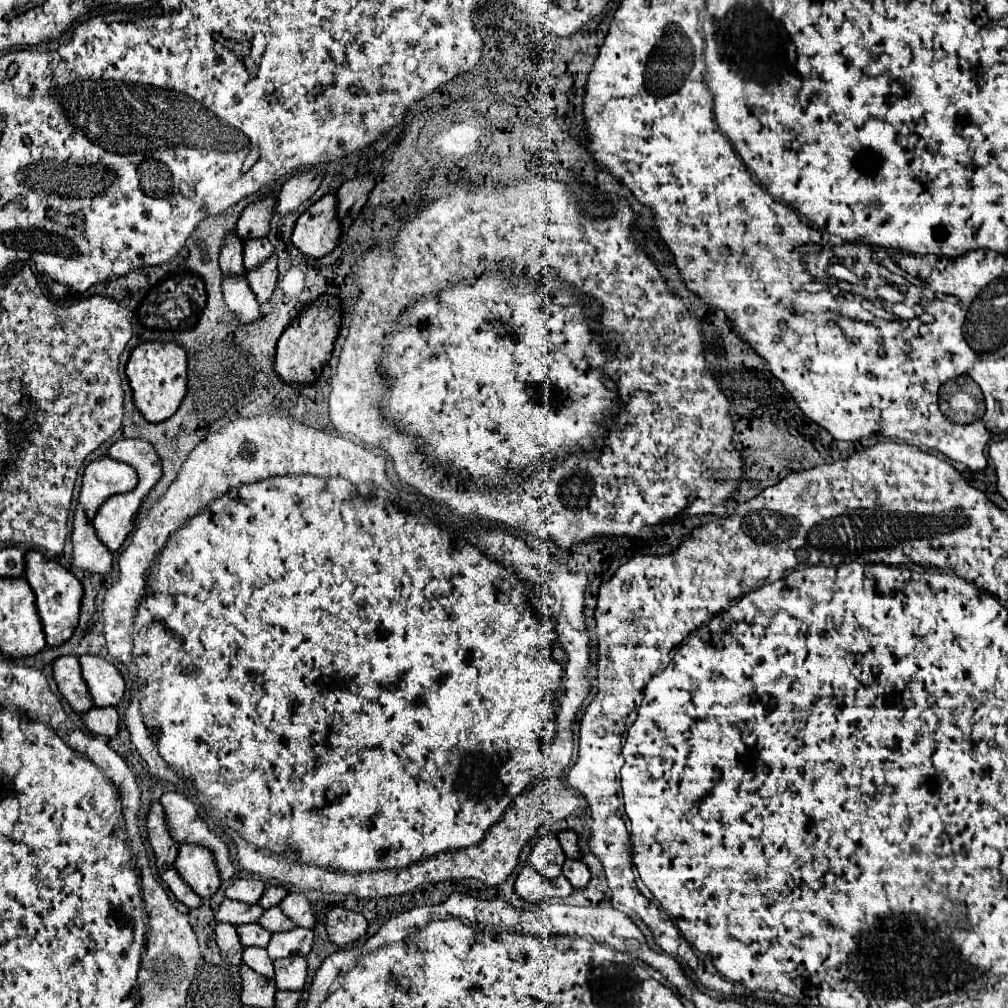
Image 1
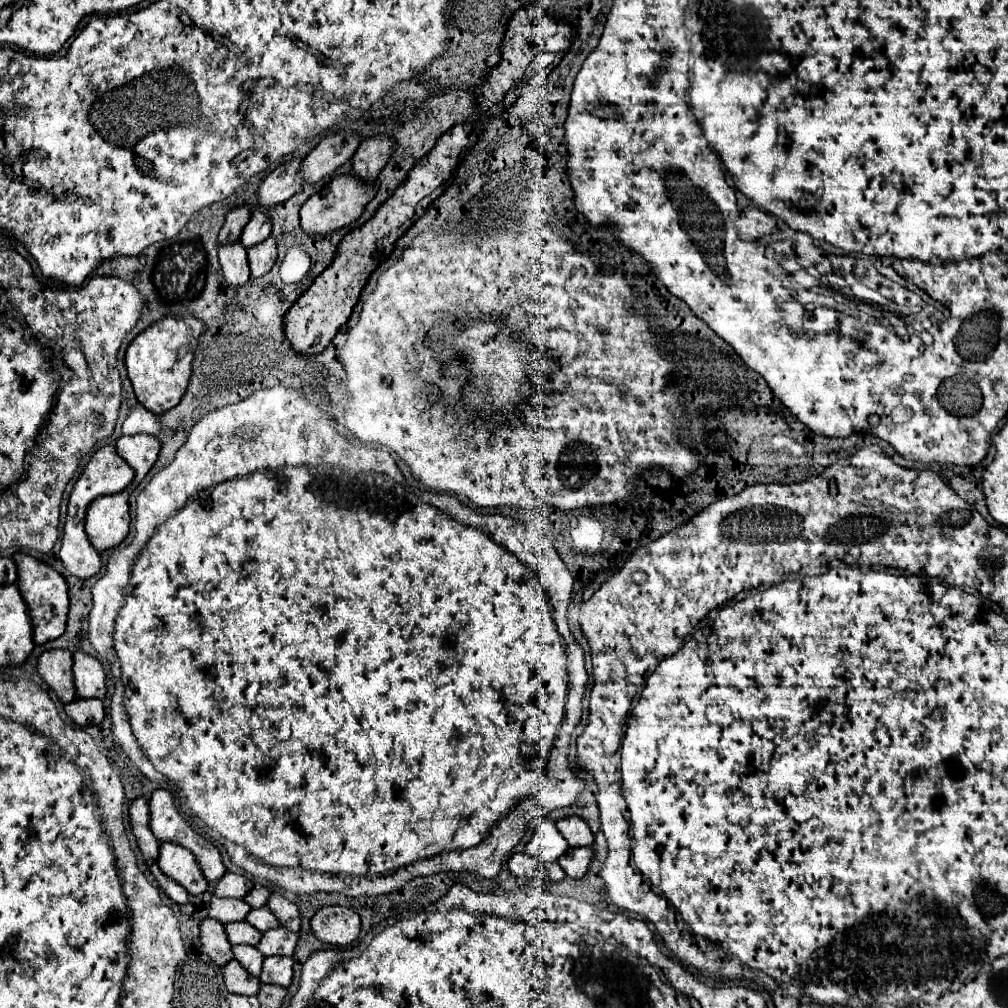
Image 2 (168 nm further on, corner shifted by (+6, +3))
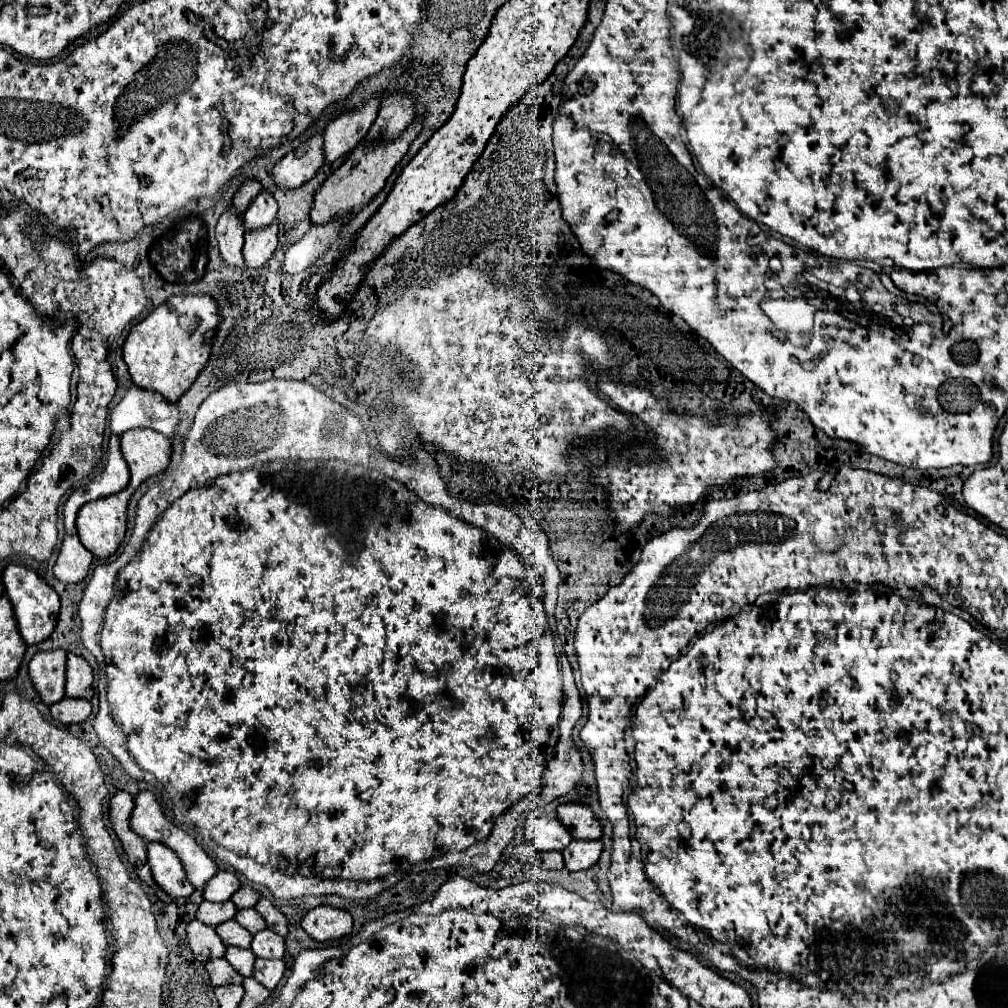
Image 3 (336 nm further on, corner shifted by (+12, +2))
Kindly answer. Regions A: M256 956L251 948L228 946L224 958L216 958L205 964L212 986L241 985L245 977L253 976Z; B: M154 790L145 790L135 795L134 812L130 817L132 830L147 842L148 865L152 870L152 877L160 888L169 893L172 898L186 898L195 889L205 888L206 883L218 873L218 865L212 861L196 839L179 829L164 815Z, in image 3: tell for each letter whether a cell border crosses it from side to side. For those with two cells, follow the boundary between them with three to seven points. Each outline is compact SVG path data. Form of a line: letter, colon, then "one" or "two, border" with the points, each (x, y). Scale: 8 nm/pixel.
A: two, border (222, 958), (233, 968), (244, 977)
B: two, border (147, 842), (157, 841), (169, 846), (181, 862), (187, 880), (195, 888)

